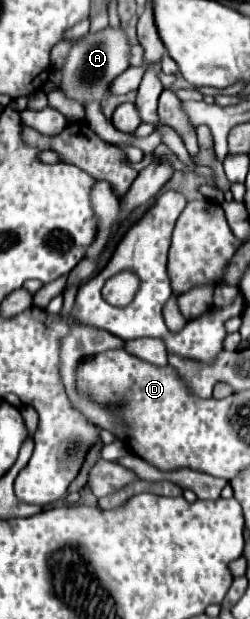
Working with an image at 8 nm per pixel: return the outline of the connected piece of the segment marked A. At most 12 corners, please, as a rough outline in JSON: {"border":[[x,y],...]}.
{"border":[[122,28],[88,34],[70,50],[60,90],[102,102],[128,68]]}

